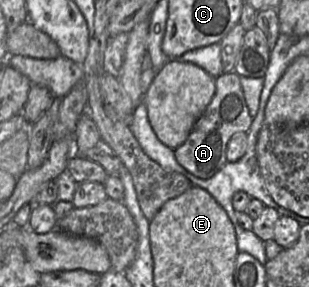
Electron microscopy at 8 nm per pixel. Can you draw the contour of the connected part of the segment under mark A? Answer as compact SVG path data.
M235 72L222 73L215 78L215 94L195 122L185 142L174 149L177 162L193 175L208 179L227 162L226 150L231 136L236 132L248 132L253 118L243 95L240 76Z

